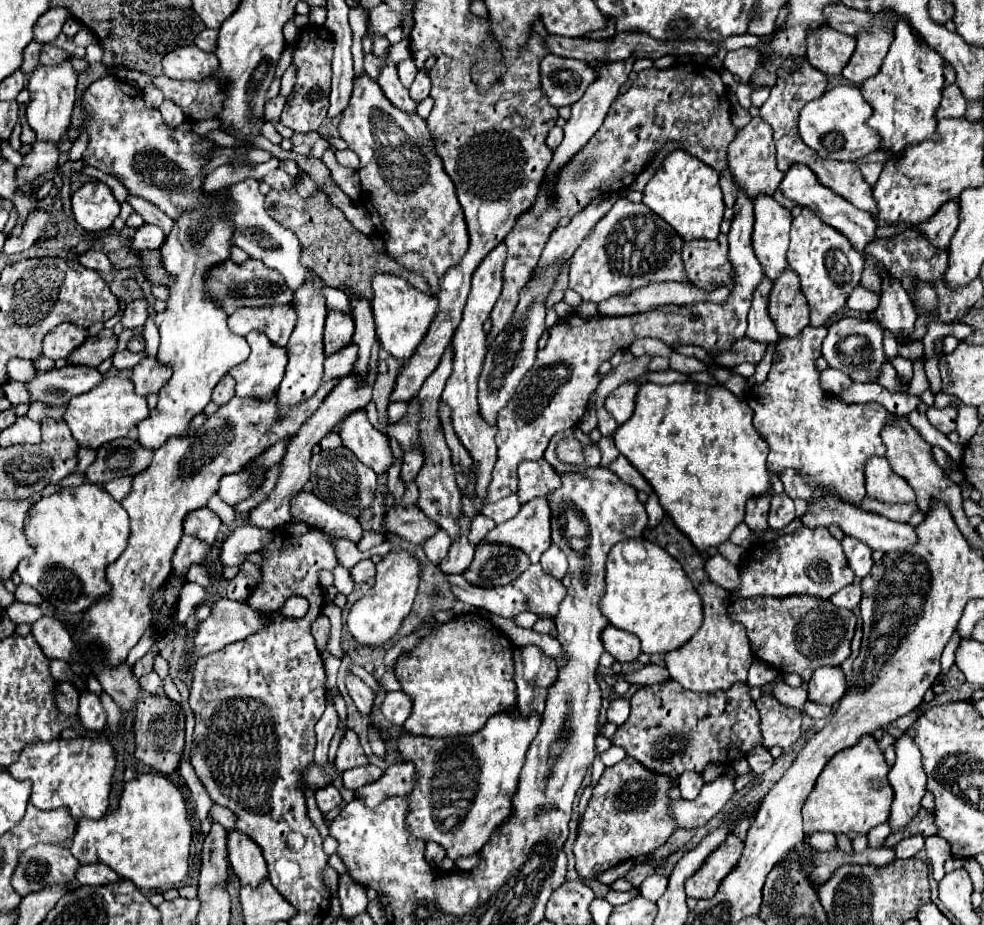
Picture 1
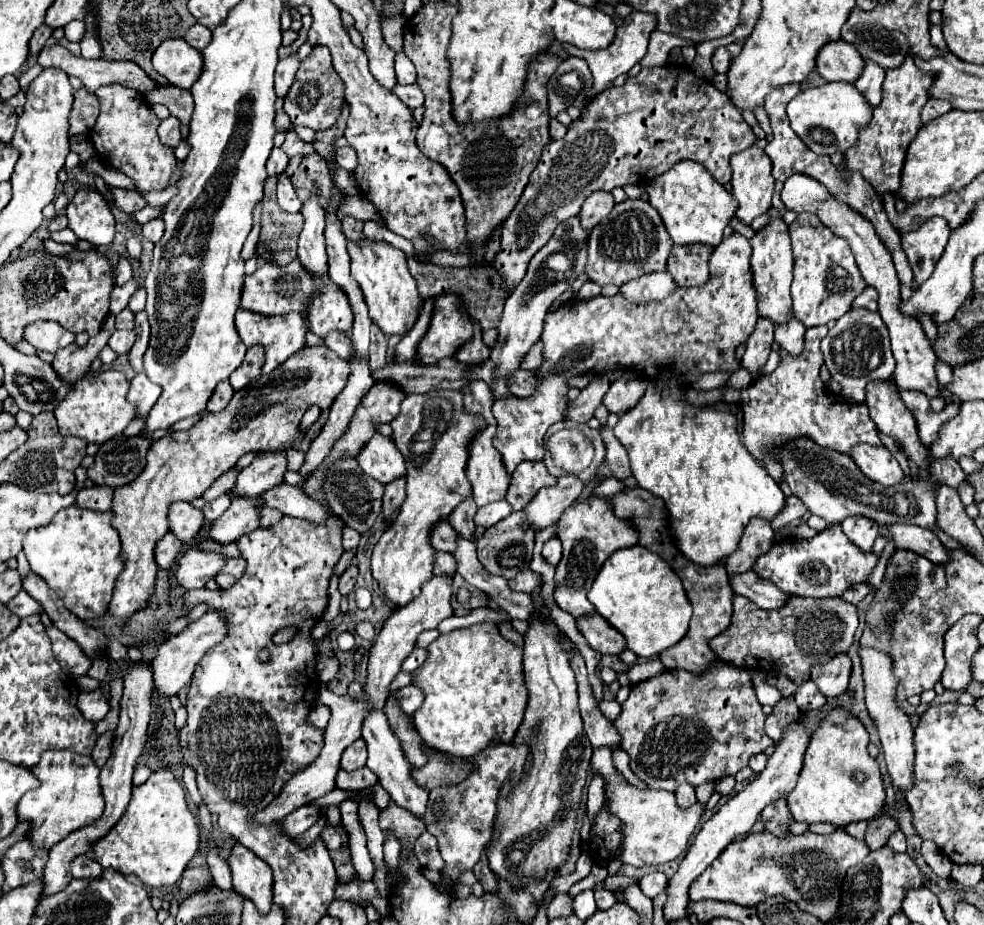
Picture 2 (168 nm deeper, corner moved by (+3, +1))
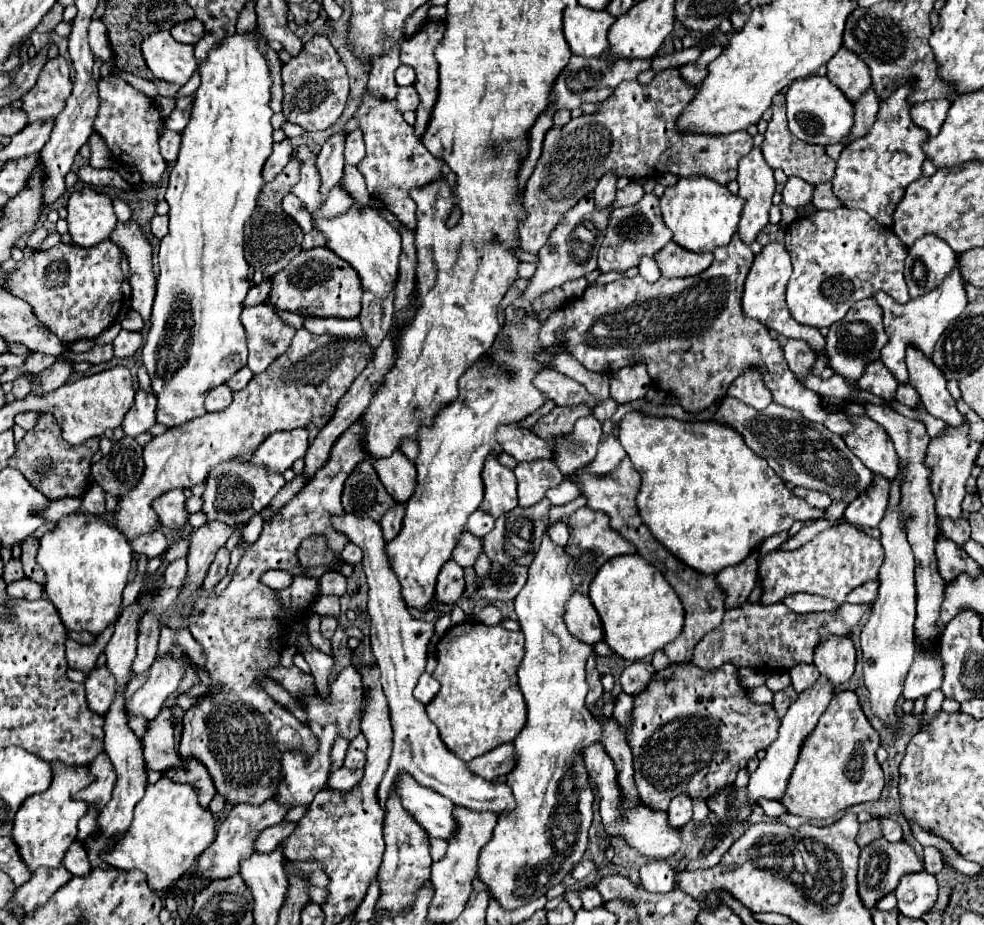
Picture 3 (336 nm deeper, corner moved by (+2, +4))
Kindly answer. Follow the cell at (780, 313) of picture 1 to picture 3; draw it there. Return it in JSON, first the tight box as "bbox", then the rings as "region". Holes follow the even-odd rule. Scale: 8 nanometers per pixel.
{"bbox":[785,340,817,380],"region":[[[789,340],[785,344],[785,360],[787,360],[789,370],[795,374],[795,378],[801,380],[807,374],[811,374],[817,354],[809,346],[805,346],[803,340]]]}

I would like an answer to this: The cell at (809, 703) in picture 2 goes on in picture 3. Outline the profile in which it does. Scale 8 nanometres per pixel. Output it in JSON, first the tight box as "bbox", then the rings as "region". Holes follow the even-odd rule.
{"bbox":[789,664,819,692],"region":[[[797,664],[789,670],[789,676],[791,676],[791,684],[797,692],[803,692],[805,688],[811,688],[817,678],[819,678],[819,672],[815,668],[815,664]]]}

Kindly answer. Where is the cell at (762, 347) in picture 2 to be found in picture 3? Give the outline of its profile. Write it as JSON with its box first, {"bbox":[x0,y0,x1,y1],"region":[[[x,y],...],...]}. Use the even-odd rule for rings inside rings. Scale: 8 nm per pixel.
{"bbox":[727,372,773,410],"region":[[[745,372],[745,376],[739,376],[731,384],[727,394],[745,402],[747,406],[751,406],[755,410],[765,410],[773,402],[769,388],[765,388],[765,384],[763,384],[761,376],[757,376],[757,372]]]}

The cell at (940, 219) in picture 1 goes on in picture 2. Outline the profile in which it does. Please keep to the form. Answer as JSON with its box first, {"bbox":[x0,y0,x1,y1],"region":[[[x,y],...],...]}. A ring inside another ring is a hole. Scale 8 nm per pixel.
{"bbox":[902,217,950,285],"region":[[[930,217],[920,227],[902,235],[902,247],[908,255],[910,267],[916,275],[916,285],[922,285],[932,275],[950,235],[950,225],[942,217]]]}

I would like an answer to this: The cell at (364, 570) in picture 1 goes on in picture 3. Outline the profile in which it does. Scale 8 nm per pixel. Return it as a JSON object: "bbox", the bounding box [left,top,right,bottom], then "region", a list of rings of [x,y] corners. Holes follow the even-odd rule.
{"bbox":[319,572,347,596],"region":[[[325,572],[321,578],[319,578],[319,592],[321,594],[333,594],[333,596],[343,596],[345,590],[347,590],[347,584],[345,584],[345,576],[339,574],[339,572]]]}

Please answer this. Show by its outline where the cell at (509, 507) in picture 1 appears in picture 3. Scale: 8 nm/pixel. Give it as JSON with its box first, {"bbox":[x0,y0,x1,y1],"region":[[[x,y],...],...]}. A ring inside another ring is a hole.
{"bbox":[467,510,495,538],"region":[[[477,510],[477,512],[473,512],[473,516],[469,516],[469,520],[467,520],[467,532],[471,532],[471,534],[477,536],[477,538],[483,538],[487,532],[493,530],[493,524],[495,524],[493,516],[489,516],[487,512]]]}

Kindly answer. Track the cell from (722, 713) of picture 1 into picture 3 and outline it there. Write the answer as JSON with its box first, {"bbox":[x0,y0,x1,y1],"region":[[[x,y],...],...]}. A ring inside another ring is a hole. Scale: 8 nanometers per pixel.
{"bbox":[629,664,781,810],"region":[[[671,664],[655,672],[649,688],[635,696],[633,728],[629,734],[641,802],[653,810],[667,810],[677,794],[707,800],[721,788],[731,786],[737,772],[745,768],[759,750],[767,750],[775,742],[779,724],[781,720],[777,720],[773,704],[757,704],[747,696],[733,664],[725,664],[713,672],[701,672],[701,668],[693,664]]]}

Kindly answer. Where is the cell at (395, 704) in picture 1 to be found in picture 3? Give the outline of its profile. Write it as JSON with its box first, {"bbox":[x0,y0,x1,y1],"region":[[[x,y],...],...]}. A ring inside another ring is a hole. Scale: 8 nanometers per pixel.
{"bbox":[415,672,441,704],"region":[[[425,672],[425,674],[419,678],[417,686],[415,686],[415,696],[417,696],[417,700],[419,700],[419,702],[429,704],[429,702],[437,696],[439,688],[441,688],[441,684],[439,684],[431,674],[427,674],[427,672]]]}

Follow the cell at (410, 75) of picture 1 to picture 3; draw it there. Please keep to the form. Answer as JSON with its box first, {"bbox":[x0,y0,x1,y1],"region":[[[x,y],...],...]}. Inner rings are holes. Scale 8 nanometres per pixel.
{"bbox":[395,66,415,86],"region":[[[399,66],[395,70],[395,82],[399,86],[413,86],[415,84],[415,72],[409,66]]]}

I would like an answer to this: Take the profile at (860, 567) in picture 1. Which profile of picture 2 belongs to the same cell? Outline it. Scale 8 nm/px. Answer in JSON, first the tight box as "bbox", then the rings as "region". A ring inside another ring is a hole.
{"bbox":[840,517,878,553],"region":[[[852,517],[852,519],[844,519],[844,523],[840,523],[840,525],[842,525],[844,535],[858,549],[862,549],[864,553],[872,551],[872,545],[874,545],[874,541],[878,537],[876,523],[872,523],[870,519],[856,519],[856,517]]]}

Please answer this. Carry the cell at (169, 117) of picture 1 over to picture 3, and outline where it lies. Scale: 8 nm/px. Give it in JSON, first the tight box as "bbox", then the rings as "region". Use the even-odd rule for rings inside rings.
{"bbox":[159,130,181,164],"region":[[[165,130],[165,134],[163,134],[163,136],[161,136],[161,140],[159,140],[161,156],[165,158],[165,162],[169,162],[169,164],[171,164],[171,162],[175,162],[175,160],[177,160],[179,144],[181,144],[181,134]]]}

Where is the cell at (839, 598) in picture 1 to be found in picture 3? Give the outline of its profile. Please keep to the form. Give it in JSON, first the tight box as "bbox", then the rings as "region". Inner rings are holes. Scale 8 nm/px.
{"bbox":[849,580,879,604],"region":[[[869,580],[869,584],[861,584],[861,588],[855,588],[849,596],[849,604],[873,604],[877,600],[877,588],[879,580]]]}

